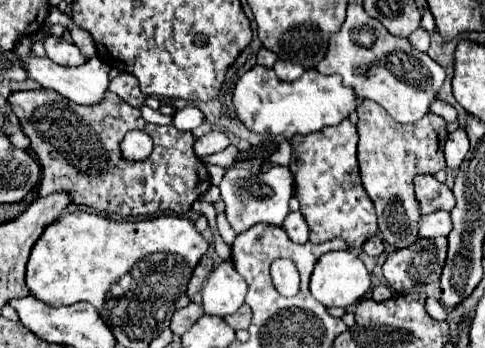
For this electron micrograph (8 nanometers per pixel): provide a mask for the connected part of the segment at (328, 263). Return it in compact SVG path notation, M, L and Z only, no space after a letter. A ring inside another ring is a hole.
M345 250L345 252L329 252L323 254L317 264L315 270L311 274L311 294L325 306L351 306L355 302L359 302L371 288L371 278L369 272L365 268L365 264L361 262L361 258L357 258L353 252Z

